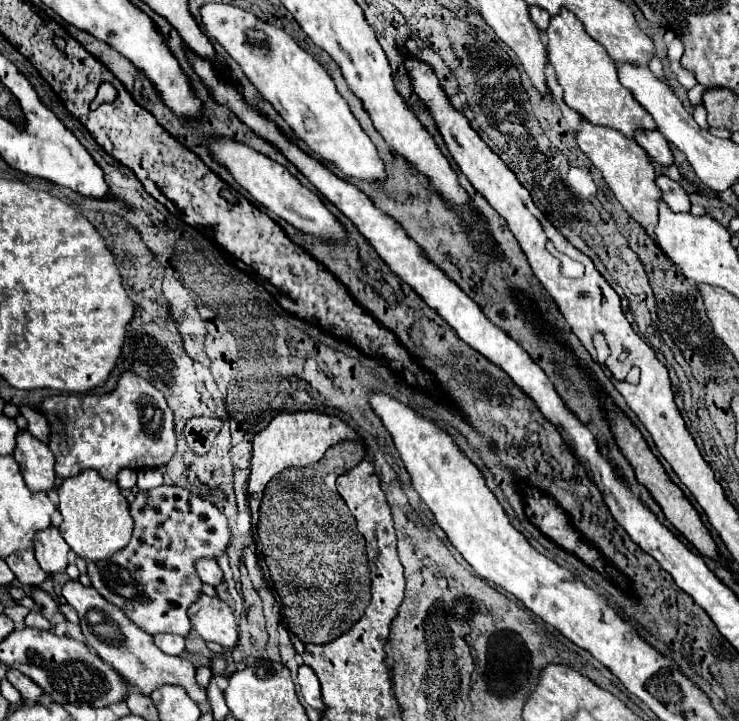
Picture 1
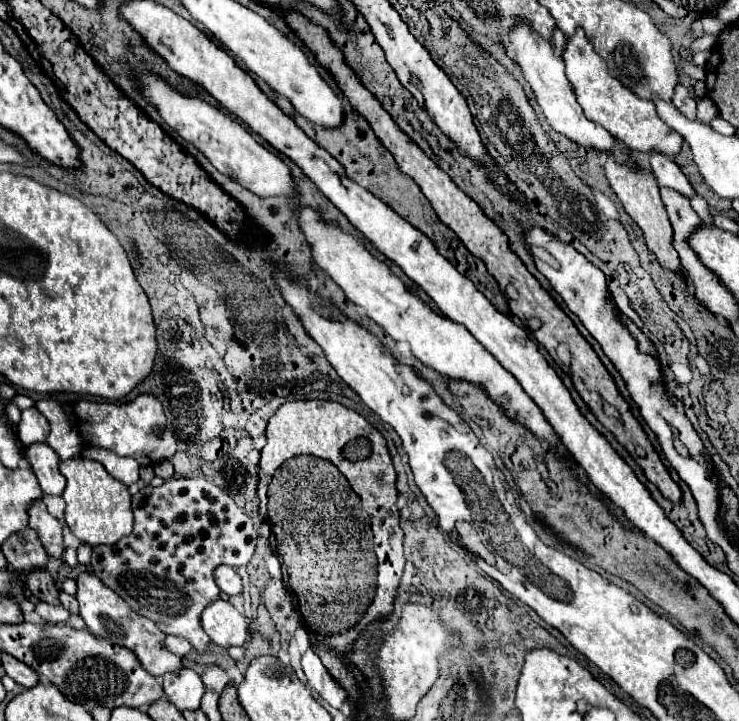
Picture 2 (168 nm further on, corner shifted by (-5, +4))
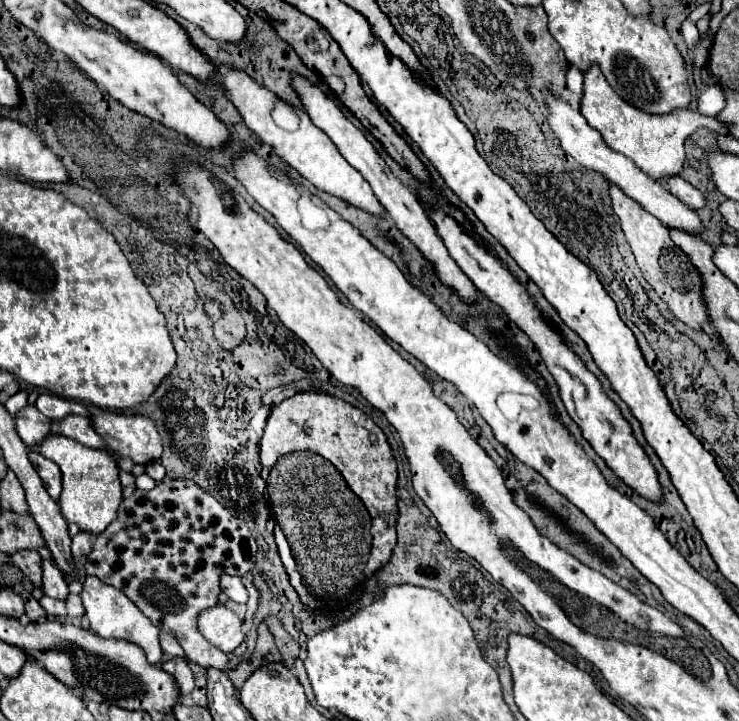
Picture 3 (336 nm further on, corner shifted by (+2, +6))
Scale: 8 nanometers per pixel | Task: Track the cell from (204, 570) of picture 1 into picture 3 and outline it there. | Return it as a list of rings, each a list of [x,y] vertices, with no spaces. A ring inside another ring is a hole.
[[[221,574],[221,590],[233,602],[247,602],[247,590],[245,590],[245,586],[243,586],[243,582],[241,582],[239,576]]]

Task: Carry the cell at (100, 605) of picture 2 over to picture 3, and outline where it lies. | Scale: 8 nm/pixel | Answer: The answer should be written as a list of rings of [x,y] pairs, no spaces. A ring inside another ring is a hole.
[[[87,576],[83,580],[83,590],[81,590],[81,598],[83,598],[83,604],[85,604],[85,616],[91,624],[91,630],[103,638],[121,638],[121,640],[127,640],[127,642],[133,642],[137,644],[145,656],[147,656],[147,662],[153,662],[157,664],[163,656],[163,650],[159,646],[159,628],[153,626],[149,622],[147,616],[143,616],[137,606],[117,588],[113,586],[107,586],[103,584],[99,578],[95,576]]]

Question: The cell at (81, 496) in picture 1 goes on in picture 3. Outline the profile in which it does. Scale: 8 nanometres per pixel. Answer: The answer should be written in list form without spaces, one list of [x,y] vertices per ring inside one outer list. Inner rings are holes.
[[[55,436],[53,440],[43,440],[39,446],[39,454],[53,460],[63,472],[63,492],[59,496],[59,508],[67,522],[79,526],[79,530],[89,534],[101,534],[107,524],[115,520],[117,508],[121,504],[121,482],[117,464],[111,462],[101,450],[93,450],[83,446],[67,436]]]

